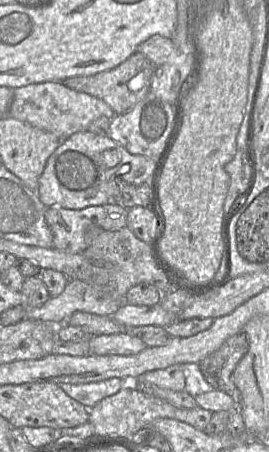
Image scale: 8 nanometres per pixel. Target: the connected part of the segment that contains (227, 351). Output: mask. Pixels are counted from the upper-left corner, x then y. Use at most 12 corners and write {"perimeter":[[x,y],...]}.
{"perimeter":[[239,332],[198,363],[215,390],[240,404],[232,373],[247,351]]}

